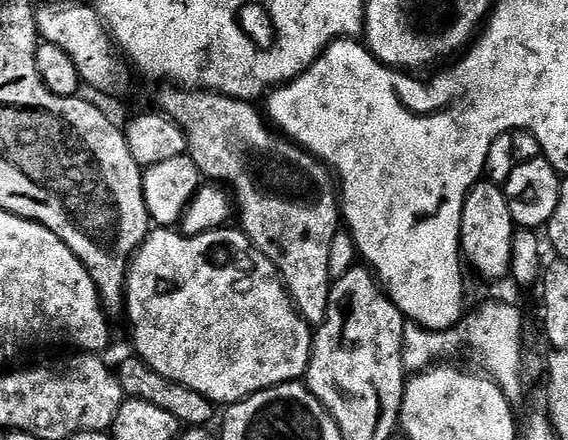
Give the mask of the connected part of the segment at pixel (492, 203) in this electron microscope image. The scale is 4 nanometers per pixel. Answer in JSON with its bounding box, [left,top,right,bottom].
[461,179,515,277]

